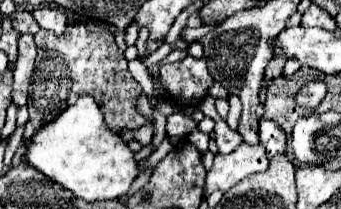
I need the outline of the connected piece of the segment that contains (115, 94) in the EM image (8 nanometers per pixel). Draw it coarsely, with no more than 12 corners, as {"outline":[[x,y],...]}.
{"outline":[[109,26],[35,34],[23,138],[89,94],[111,130],[147,124]]}

